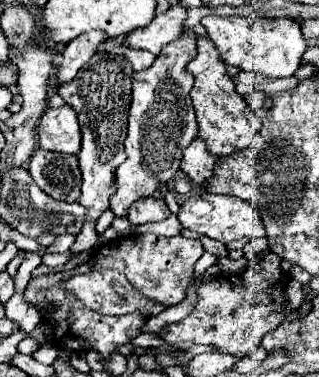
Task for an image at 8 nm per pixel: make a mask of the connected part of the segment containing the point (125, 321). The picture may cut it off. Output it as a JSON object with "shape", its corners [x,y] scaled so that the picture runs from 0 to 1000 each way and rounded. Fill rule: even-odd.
{"shape":[[[169,732],[150,737],[100,737],[82,759],[75,775],[75,796],[88,806],[100,806],[107,817],[144,812],[144,801],[176,806],[176,828],[163,844],[144,844],[144,854],[163,865],[169,875],[169,902],[188,902],[194,918],[219,923],[226,934],[276,934],[276,928],[307,928],[320,939],[320,955],[332,955],[339,944],[351,944],[364,934],[370,918],[408,907],[414,897],[426,897],[439,886],[439,870],[451,865],[451,854],[464,849],[458,838],[445,838],[439,828],[420,833],[395,833],[395,838],[320,838],[307,828],[276,822],[219,769],[201,769],[194,759],[169,753]],[[132,764],[132,790],[119,796],[119,769]]]}

